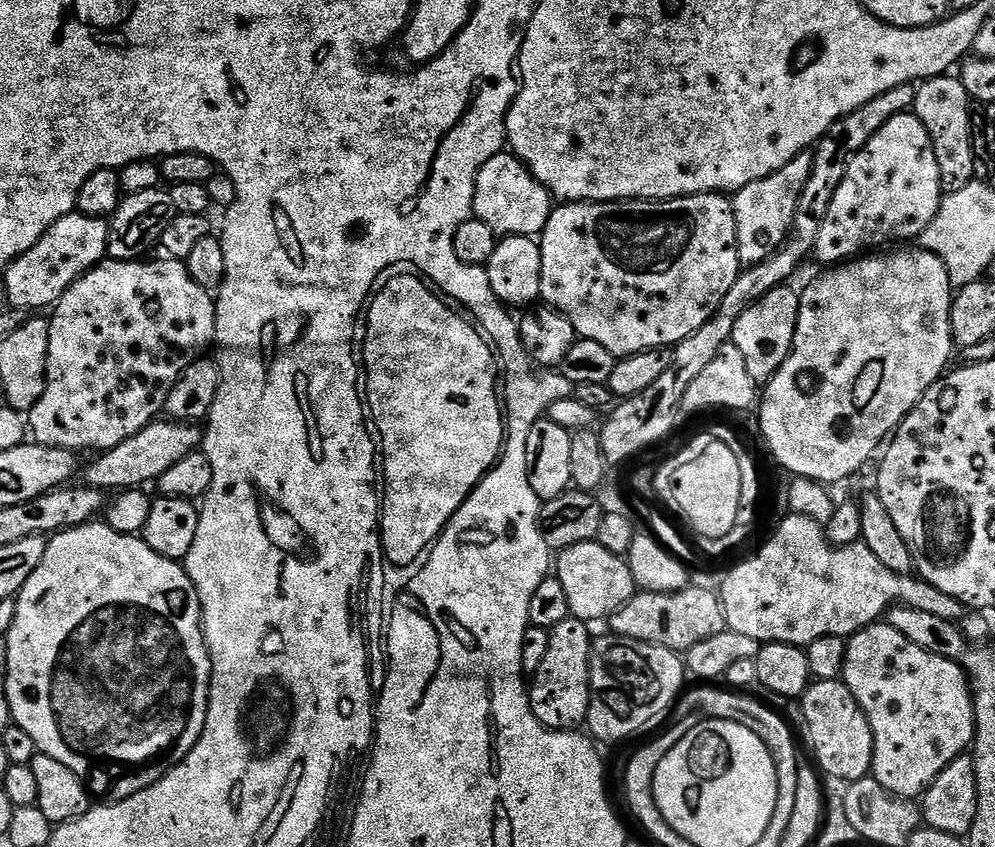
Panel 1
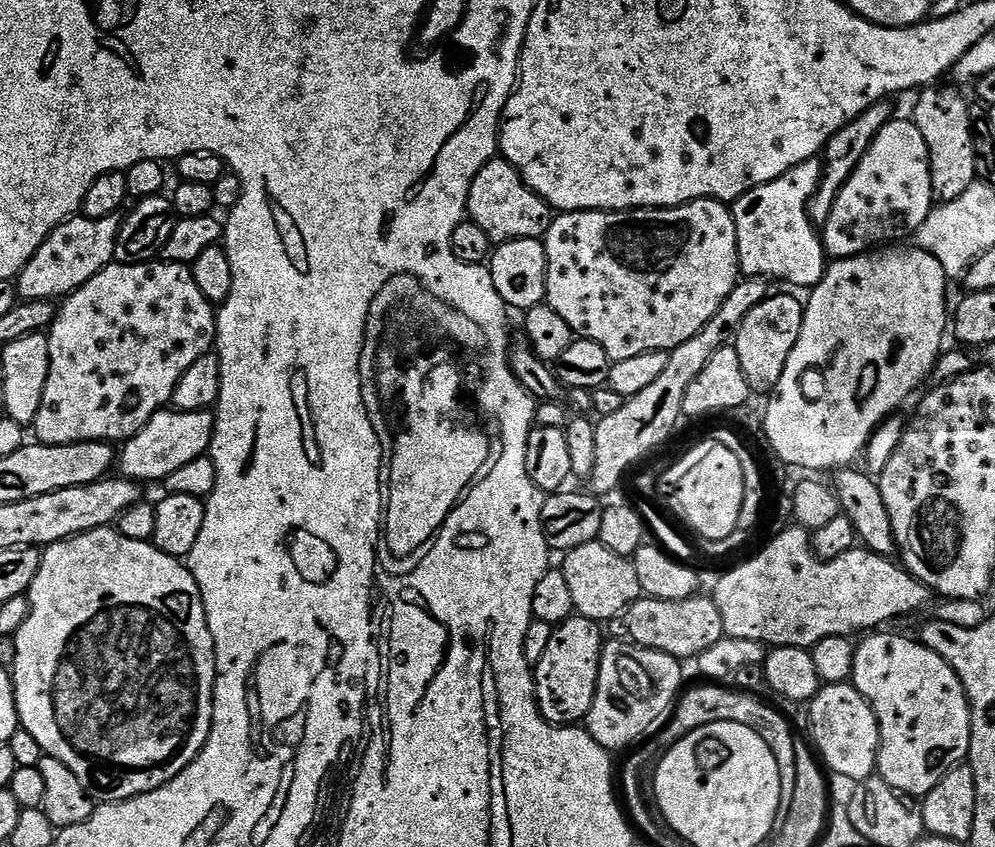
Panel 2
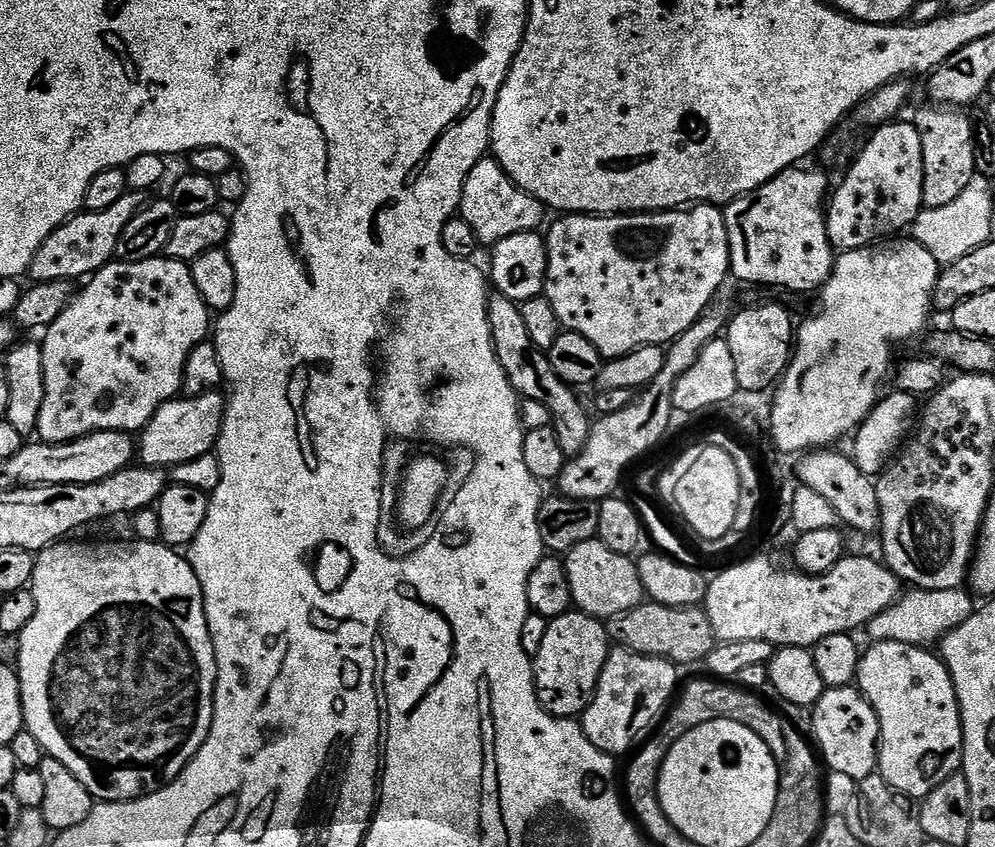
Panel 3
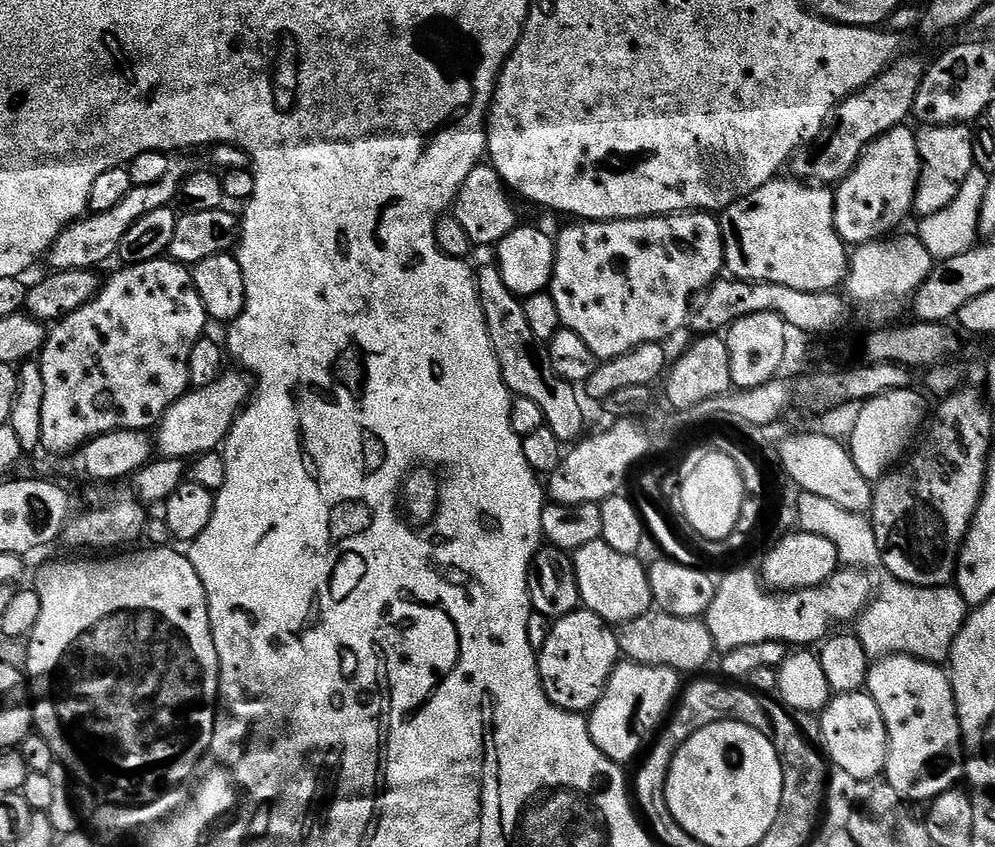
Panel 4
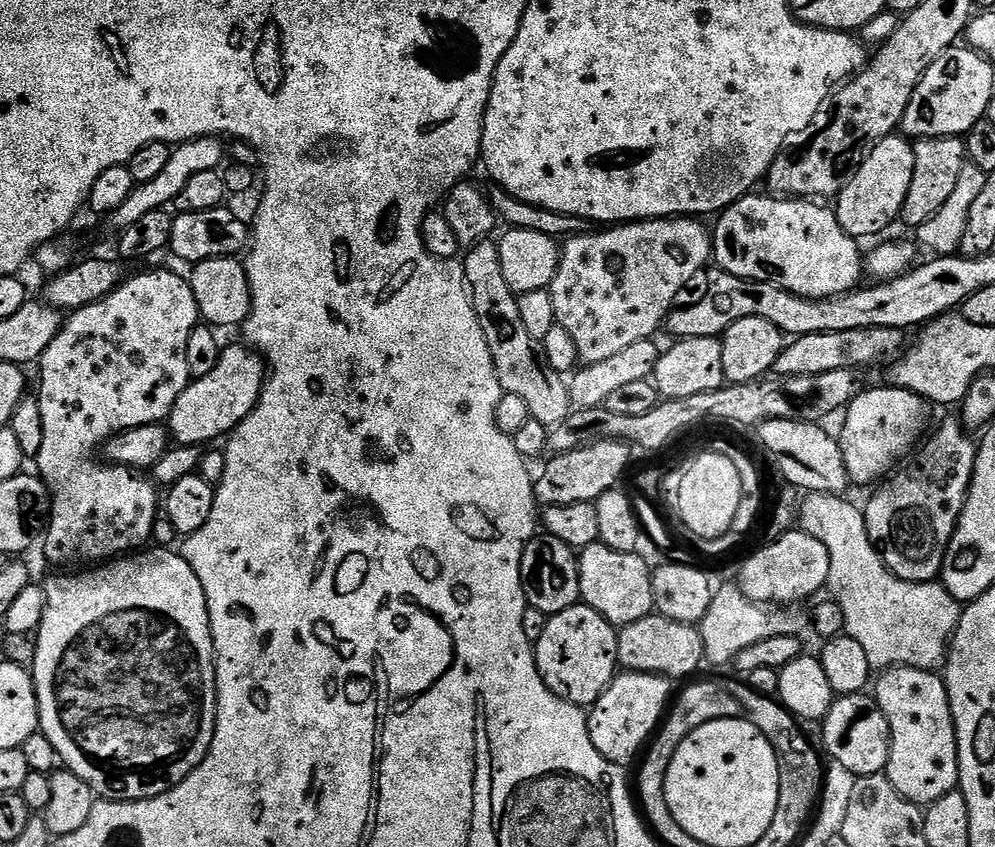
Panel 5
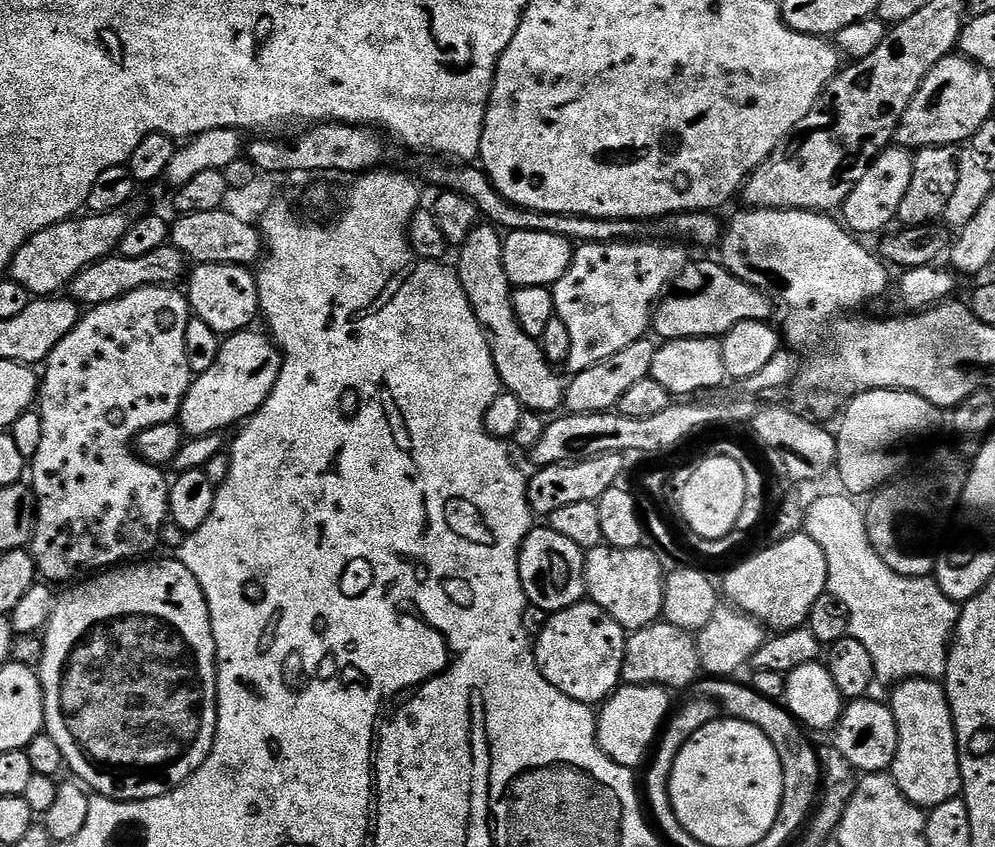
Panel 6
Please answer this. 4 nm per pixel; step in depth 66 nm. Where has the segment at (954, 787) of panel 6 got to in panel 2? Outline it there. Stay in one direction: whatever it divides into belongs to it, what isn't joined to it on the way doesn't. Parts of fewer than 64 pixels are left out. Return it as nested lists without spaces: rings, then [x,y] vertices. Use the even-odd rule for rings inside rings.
[[[876,630],[871,634],[865,635],[864,641],[856,644],[856,653],[854,654],[854,670],[850,683],[857,688],[862,694],[862,698],[866,698],[870,702],[870,706],[874,710],[874,714],[878,718],[878,730],[880,731],[880,753],[876,759],[876,767],[878,774],[895,792],[903,794],[905,797],[923,798],[926,794],[930,794],[930,790],[934,790],[934,786],[938,786],[938,782],[942,782],[942,778],[952,768],[958,764],[965,763],[970,750],[970,738],[972,737],[972,711],[968,705],[968,696],[964,693],[962,682],[958,678],[958,674],[954,674],[954,670],[949,664],[938,654],[934,654],[934,650],[930,650],[926,645],[921,644],[919,639],[908,636],[895,636],[892,632],[884,632],[888,630]]]

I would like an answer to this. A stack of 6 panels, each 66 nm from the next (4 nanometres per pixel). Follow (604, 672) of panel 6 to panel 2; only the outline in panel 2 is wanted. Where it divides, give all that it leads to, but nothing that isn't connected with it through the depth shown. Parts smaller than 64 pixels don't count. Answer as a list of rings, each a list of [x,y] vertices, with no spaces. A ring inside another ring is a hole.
[[[579,614],[553,627],[546,654],[542,654],[542,658],[534,665],[536,706],[549,724],[576,726],[587,721],[598,686],[600,653],[604,651],[605,643],[601,625]]]

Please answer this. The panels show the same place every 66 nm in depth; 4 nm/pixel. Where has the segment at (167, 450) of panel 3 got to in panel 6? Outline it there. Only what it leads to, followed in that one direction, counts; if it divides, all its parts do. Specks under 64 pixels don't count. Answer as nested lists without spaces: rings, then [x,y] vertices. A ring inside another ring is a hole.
[[[256,331],[233,332],[231,336],[223,337],[214,366],[210,366],[210,370],[199,373],[193,379],[188,393],[184,396],[178,417],[178,423],[185,437],[209,436],[215,432],[223,433],[224,428],[233,427],[232,429],[235,429],[237,426],[243,425],[264,405],[270,390],[274,390],[274,382],[278,382],[282,357],[280,349],[276,347],[275,343],[263,331],[261,331],[262,333]]]

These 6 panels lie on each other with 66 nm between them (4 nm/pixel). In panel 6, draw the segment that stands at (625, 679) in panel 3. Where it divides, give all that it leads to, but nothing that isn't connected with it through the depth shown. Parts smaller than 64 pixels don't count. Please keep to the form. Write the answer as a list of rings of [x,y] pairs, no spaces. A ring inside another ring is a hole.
[[[629,684],[617,688],[607,700],[603,701],[596,718],[596,743],[600,749],[618,766],[639,769],[639,764],[645,763],[650,749],[657,743],[669,719],[668,696],[670,696],[669,689],[655,688],[652,684],[650,686]]]

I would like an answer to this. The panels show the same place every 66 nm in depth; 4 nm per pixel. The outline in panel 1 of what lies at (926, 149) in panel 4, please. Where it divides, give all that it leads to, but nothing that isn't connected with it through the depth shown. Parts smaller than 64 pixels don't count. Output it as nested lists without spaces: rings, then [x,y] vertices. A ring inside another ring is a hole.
[[[945,74],[923,81],[916,89],[914,114],[926,126],[930,142],[934,146],[934,158],[938,158],[940,181],[945,193],[962,190],[962,186],[975,181],[974,131],[972,128],[973,105],[966,86],[959,75]]]

